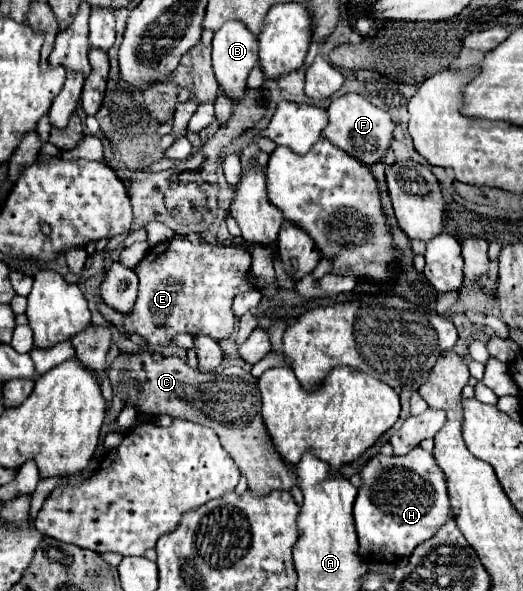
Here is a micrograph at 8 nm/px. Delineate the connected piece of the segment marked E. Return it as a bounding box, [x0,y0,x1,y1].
[100,238,254,346]

